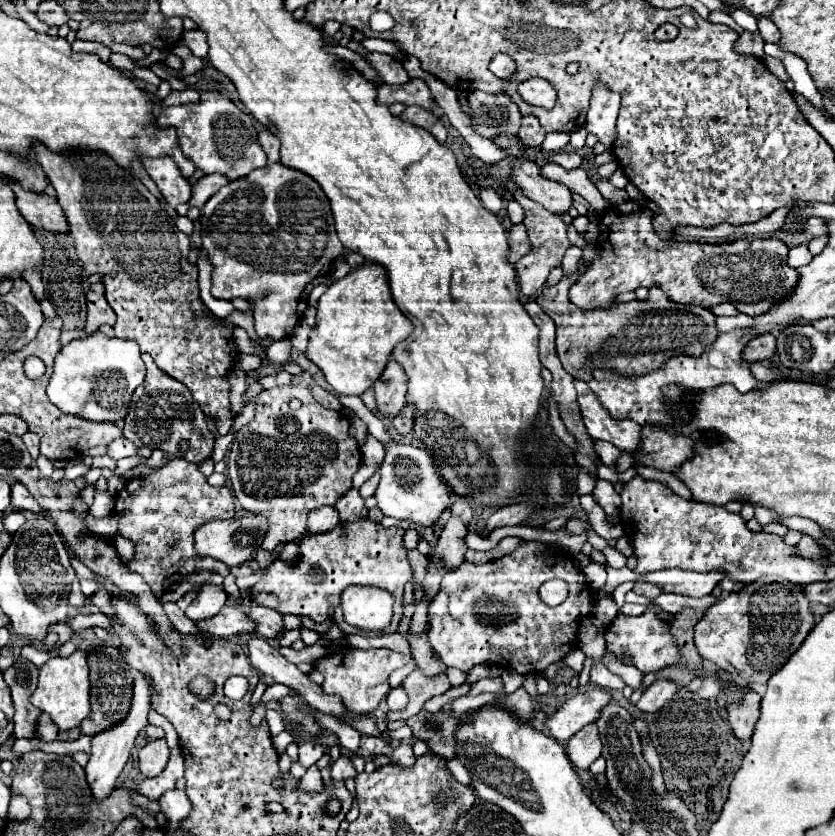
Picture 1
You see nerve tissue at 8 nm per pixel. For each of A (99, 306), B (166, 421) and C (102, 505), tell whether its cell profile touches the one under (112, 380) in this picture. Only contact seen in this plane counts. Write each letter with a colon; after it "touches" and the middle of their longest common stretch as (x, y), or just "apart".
A: touches (92, 332)
B: touches (137, 387)
C: apart

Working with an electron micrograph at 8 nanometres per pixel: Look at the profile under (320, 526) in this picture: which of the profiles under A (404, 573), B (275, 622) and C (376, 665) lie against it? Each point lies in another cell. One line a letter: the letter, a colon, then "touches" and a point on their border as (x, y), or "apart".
A: touches (324, 532)
B: apart
C: apart

